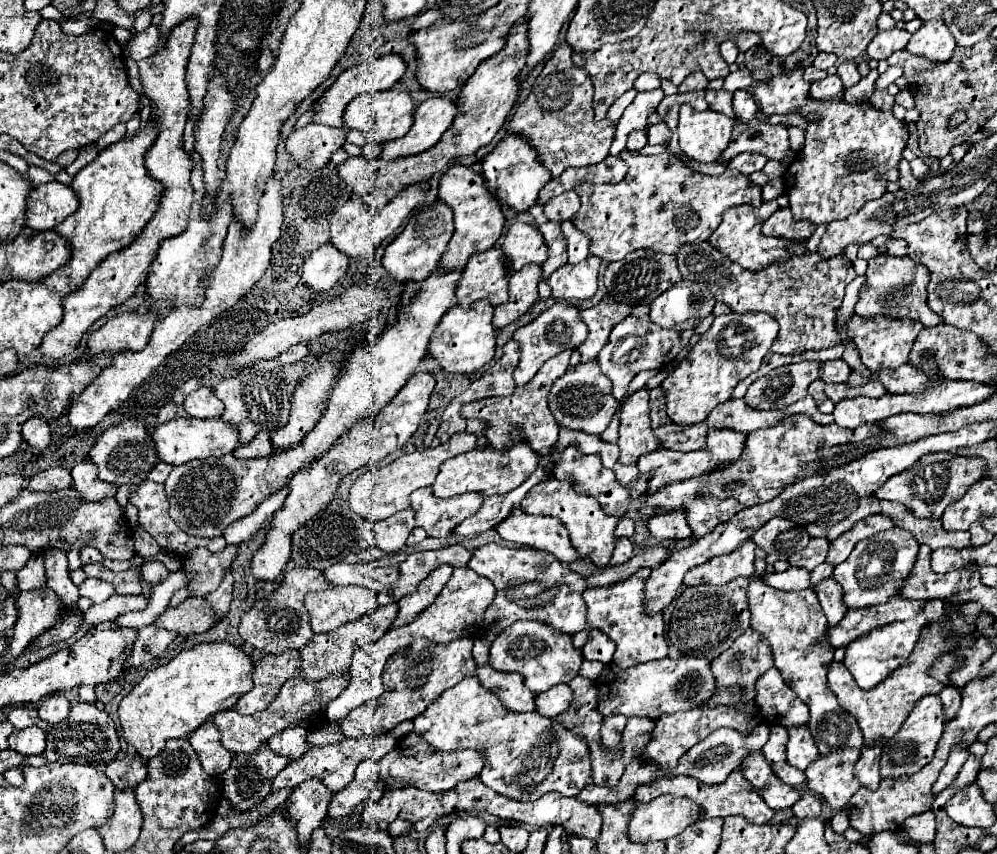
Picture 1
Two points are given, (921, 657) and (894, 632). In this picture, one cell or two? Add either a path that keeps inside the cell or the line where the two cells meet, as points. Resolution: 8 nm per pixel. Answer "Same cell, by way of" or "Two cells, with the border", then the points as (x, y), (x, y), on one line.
Two cells, with the border (886, 679), (893, 671), (896, 671), (907, 662), (911, 653), (913, 653), (916, 642), (920, 640), (920, 634), (928, 626), (934, 623), (941, 623)

